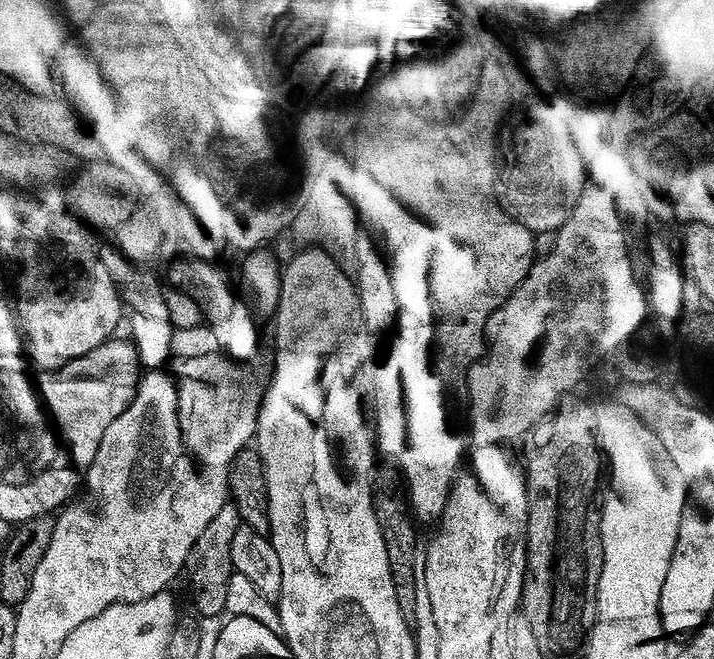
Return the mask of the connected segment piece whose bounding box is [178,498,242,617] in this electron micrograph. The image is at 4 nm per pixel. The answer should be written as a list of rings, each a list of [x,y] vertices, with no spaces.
[[[226,498],[210,514],[206,526],[198,530],[198,534],[188,544],[188,549],[182,554],[178,576],[184,579],[188,592],[192,595],[192,604],[197,608],[195,611],[201,617],[221,615],[226,606],[226,577],[230,574],[230,542],[234,534],[242,527],[242,521],[238,514],[238,506],[231,498]]]

